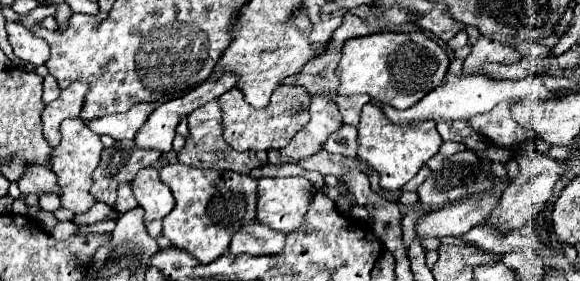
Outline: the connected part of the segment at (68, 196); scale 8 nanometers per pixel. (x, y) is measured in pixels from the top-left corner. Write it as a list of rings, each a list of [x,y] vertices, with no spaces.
[[[82,117],[64,119],[64,123],[60,125],[60,133],[62,133],[62,141],[52,151],[52,171],[58,175],[58,183],[62,187],[62,193],[60,193],[62,207],[74,213],[86,213],[96,203],[96,199],[92,199],[92,193],[90,193],[92,171],[100,163],[104,145],[100,141],[100,135],[96,135]]]

